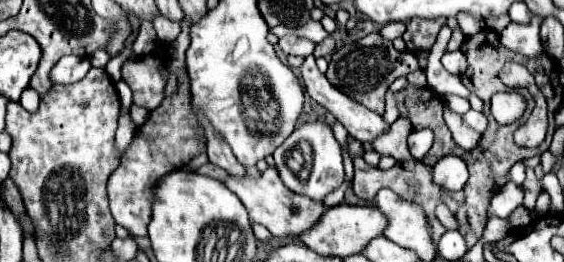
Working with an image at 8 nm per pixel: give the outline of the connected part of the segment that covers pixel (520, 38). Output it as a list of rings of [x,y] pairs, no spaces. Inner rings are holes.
[[[533,16],[531,24],[527,24],[527,26],[511,22],[499,34],[499,42],[515,54],[521,54],[527,58],[539,58],[543,54],[541,40],[539,40],[539,26],[541,26],[541,22],[537,20],[537,16]]]

